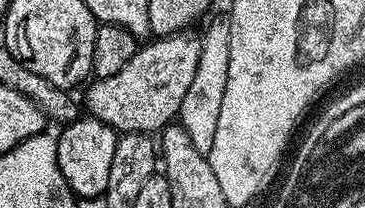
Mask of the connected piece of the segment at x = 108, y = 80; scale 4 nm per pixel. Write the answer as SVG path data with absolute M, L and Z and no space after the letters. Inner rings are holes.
M193 33L157 37L142 46L119 73L88 84L83 107L118 133L157 133L178 118L183 97L199 64L201 39Z

